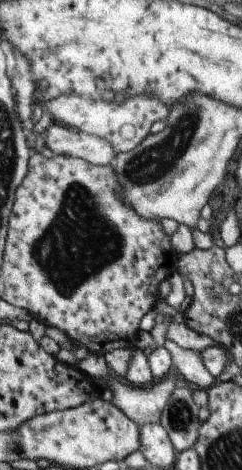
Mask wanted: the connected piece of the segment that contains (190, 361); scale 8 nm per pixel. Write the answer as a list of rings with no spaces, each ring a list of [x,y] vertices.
[[[166,340],[163,346],[170,354],[172,370],[176,371],[179,377],[182,376],[186,383],[194,383],[207,389],[217,381],[206,371],[196,350],[184,350],[171,340]]]

